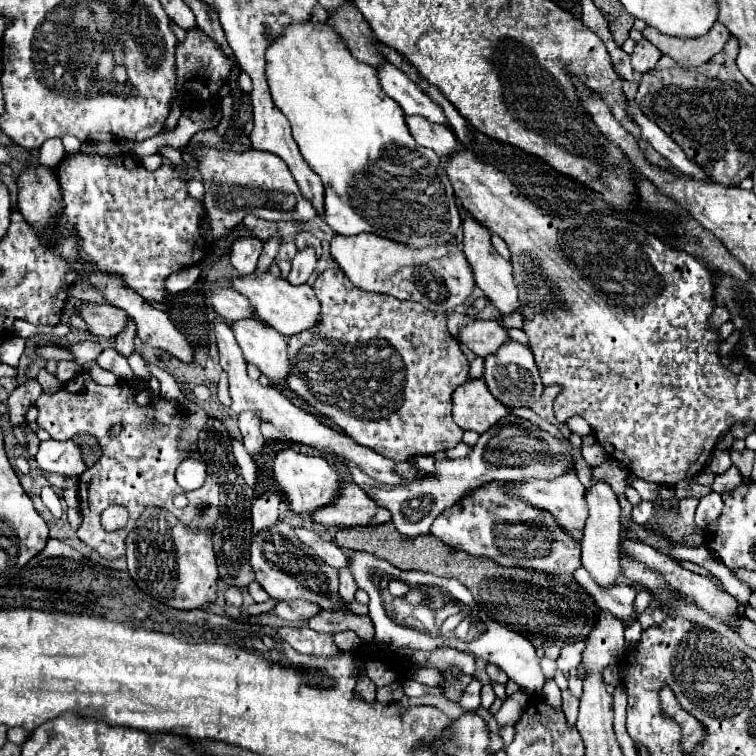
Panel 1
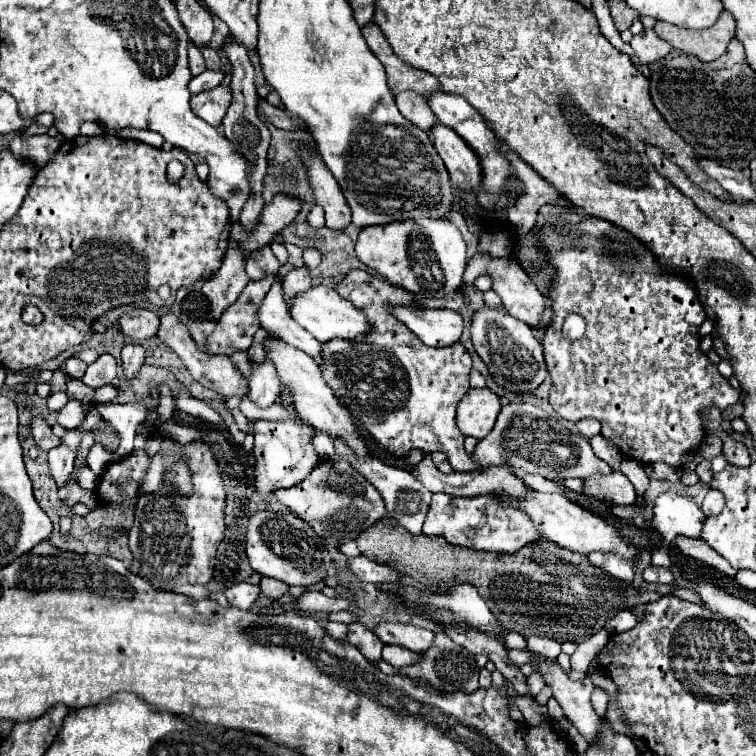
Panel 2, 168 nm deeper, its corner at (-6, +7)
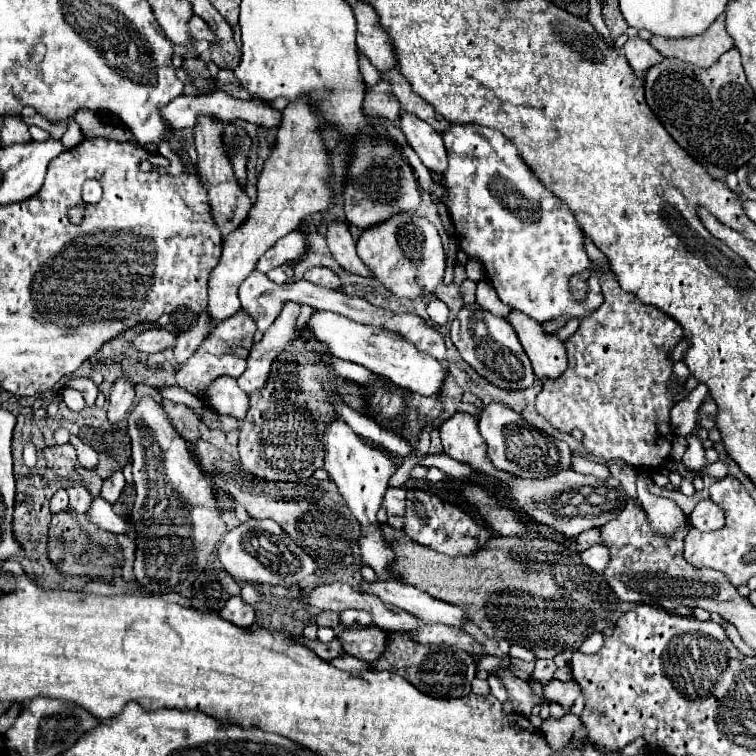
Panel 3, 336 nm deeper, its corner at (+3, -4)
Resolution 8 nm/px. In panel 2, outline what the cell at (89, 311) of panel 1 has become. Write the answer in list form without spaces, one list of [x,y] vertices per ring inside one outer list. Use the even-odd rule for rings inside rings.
[[[137,308],[137,310],[131,310],[129,314],[125,314],[119,320],[119,326],[121,326],[121,332],[125,336],[135,338],[137,342],[141,342],[141,340],[157,336],[159,316],[155,312],[151,312],[151,310]]]

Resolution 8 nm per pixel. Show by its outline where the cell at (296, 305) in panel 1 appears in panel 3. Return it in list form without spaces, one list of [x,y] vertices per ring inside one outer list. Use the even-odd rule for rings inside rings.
[[[314,311],[302,329],[304,333],[312,335],[314,341],[318,341],[334,357],[364,365],[366,369],[388,377],[392,383],[408,391],[414,391],[420,395],[434,395],[444,385],[444,379],[446,379],[444,367],[432,355],[422,353],[412,343],[404,341],[398,333],[360,325],[360,323],[354,323],[352,319],[346,319],[344,315],[334,315],[332,311]]]

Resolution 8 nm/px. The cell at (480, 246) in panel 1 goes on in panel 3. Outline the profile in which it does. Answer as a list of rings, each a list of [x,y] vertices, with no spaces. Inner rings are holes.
[[[512,309],[506,317],[514,331],[518,333],[518,339],[526,351],[526,355],[532,361],[532,369],[538,379],[556,379],[566,369],[566,351],[564,343],[546,333],[542,325],[534,323],[528,315],[522,315],[520,311]]]

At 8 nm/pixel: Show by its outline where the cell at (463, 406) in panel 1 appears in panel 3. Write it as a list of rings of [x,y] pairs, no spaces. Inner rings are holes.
[[[456,413],[440,425],[440,439],[444,453],[456,461],[470,463],[484,475],[492,475],[498,480],[509,480],[514,475],[505,471],[496,471],[486,457],[486,443],[478,431],[478,419],[470,413]]]

